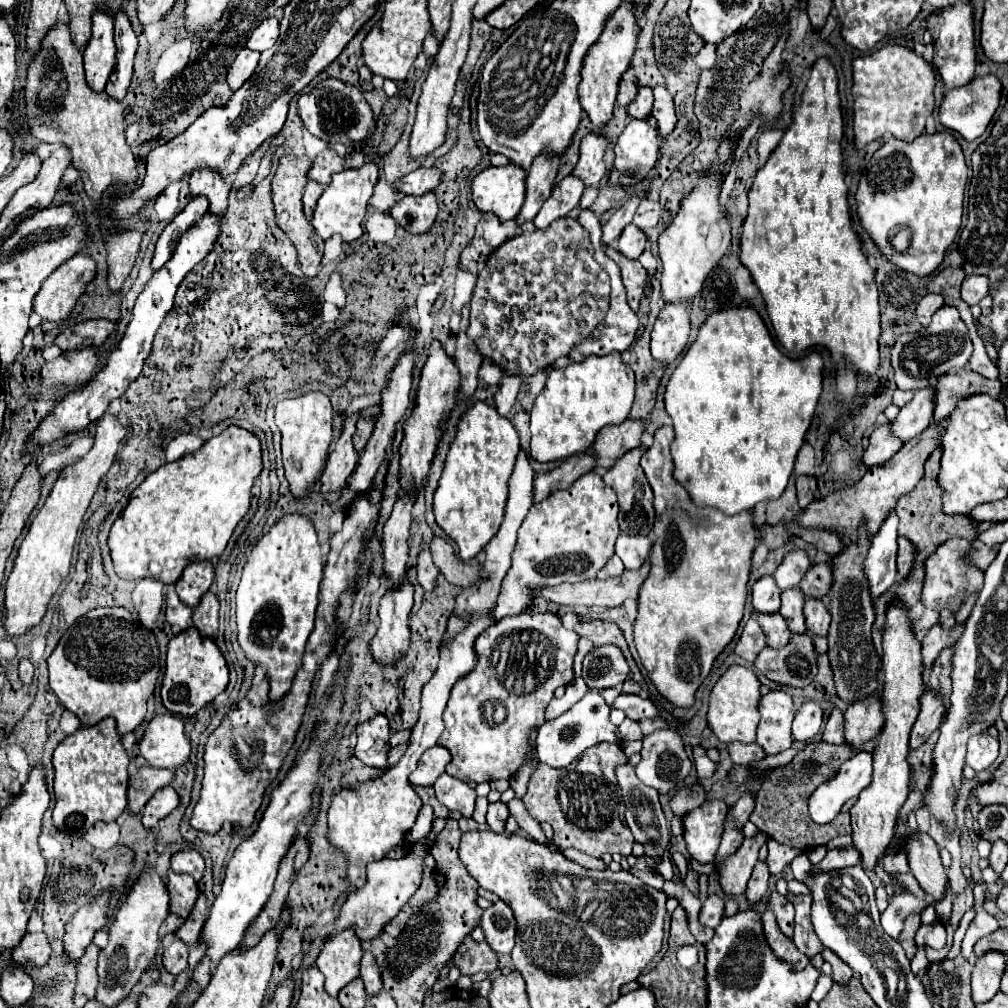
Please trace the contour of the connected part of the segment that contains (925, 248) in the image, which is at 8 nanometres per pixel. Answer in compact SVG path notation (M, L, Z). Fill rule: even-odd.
M948 131L934 133L934 135L924 133L910 143L904 143L904 141L898 141L896 137L890 137L874 153L868 171L864 169L864 173L860 177L856 201L858 201L858 213L862 219L862 227L876 241L882 255L888 257L892 263L896 263L900 269L914 273L914 275L930 275L942 263L946 249L952 245L952 241L960 229L966 179L968 179L968 165L966 165L962 147L952 133L948 133ZM898 225L906 225L912 229L912 243L902 253L898 253L890 243L892 231Z

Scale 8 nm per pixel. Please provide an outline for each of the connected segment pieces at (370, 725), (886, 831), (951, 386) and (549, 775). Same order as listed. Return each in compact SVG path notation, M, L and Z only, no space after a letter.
M378 715L366 723L356 727L358 743L354 747L354 755L368 767L388 767L388 751L390 751L390 725L384 715Z
M896 607L888 611L888 627L884 627L882 647L884 647L884 655L882 655L884 685L882 685L880 699L882 699L884 727L872 751L872 757L874 757L872 783L864 787L858 801L850 809L854 847L860 851L862 865L866 869L874 869L878 857L886 851L886 847L894 839L898 811L908 797L908 781L910 781L910 771L906 763L908 739L910 739L910 729L916 721L916 715L920 713L916 699L920 699L920 691L924 691L924 673L922 673L924 663L922 663L920 641L912 631L912 619L904 615L904 611L896 611Z
M968 367L960 371L950 371L948 375L940 375L934 387L934 423L946 419L960 399L978 393L986 393L998 399L1002 393L1002 383L998 379L986 379Z
M598 743L594 747L588 747L586 753L582 753L576 761L572 761L566 769L552 769L552 767L538 767L528 783L528 793L524 795L524 805L530 811L530 815L538 821L546 821L554 829L552 841L560 847L560 851L574 847L582 853L588 853L596 859L600 859L604 853L618 853L622 857L628 857L632 853L634 837L626 825L624 819L624 799L620 799L618 785L616 785L616 767L620 763L628 763L626 753L618 743Z

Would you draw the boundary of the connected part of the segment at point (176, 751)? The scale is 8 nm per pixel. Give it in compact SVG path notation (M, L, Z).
M174 713L156 715L140 741L142 757L154 767L176 769L190 757L190 741L184 733L184 723Z

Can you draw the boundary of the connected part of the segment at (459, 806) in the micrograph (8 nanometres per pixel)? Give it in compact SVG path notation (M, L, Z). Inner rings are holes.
M442 773L434 783L434 789L436 789L438 801L444 803L450 811L458 811L462 813L462 817L472 817L476 791L470 785Z

